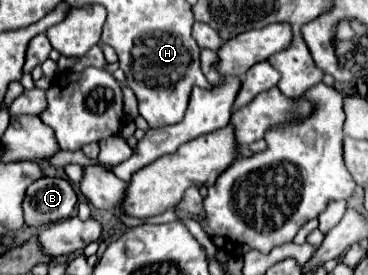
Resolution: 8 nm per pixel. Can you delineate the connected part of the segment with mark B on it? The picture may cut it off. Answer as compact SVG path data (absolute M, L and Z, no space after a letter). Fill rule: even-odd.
M40 178L30 184L24 198L24 220L28 226L46 226L70 218L76 206L76 192L64 178Z

